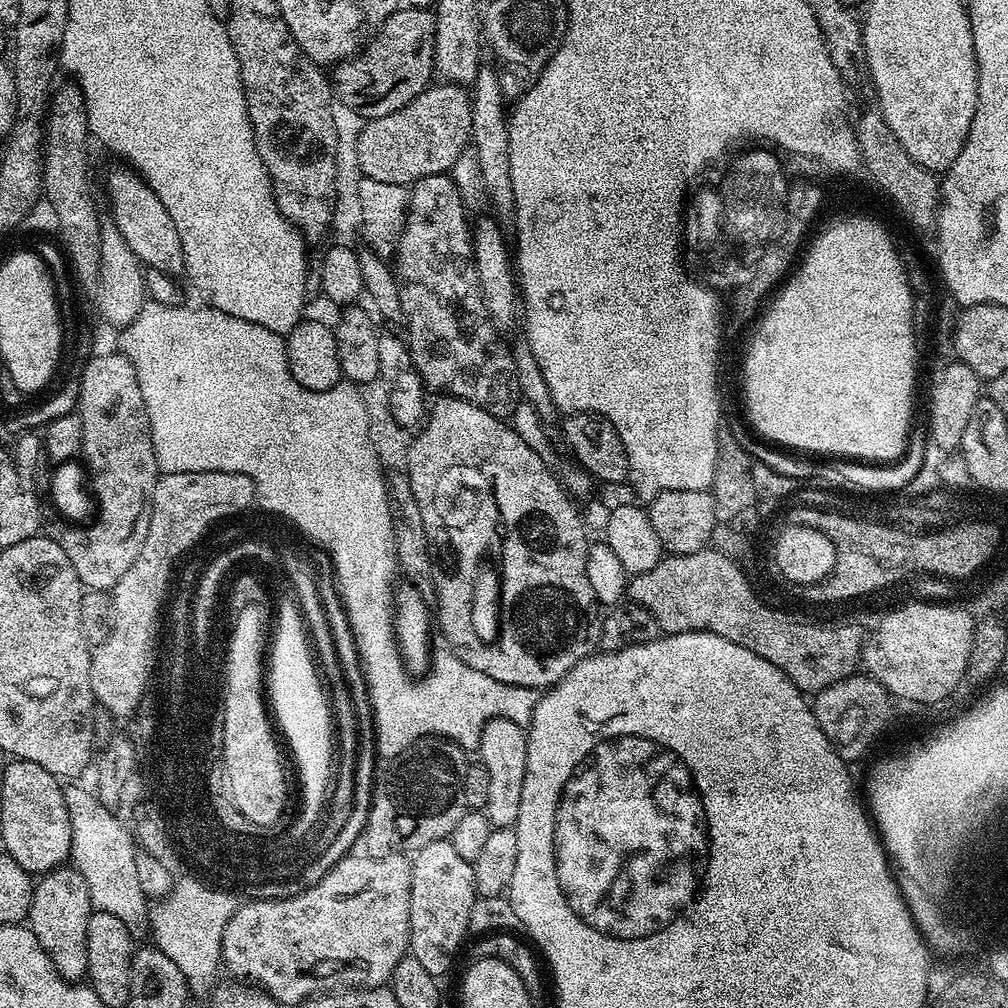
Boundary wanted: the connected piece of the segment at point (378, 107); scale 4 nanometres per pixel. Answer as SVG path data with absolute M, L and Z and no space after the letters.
M397 8L367 41L363 51L350 62L341 62L331 69L330 87L339 107L341 104L357 112L365 121L402 110L406 102L422 94L433 83L435 37L436 17L429 9Z

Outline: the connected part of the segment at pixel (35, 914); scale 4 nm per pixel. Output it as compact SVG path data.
M71 866L55 868L53 872L45 872L35 881L32 889L32 905L26 917L27 927L31 928L34 938L46 950L50 962L60 971L66 980L80 982L85 979L88 971L88 959L86 958L86 926L94 909L90 902L90 890L86 890L86 878L78 874L78 870Z

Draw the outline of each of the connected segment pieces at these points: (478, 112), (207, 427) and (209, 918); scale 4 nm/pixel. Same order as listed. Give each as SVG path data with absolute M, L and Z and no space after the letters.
M481 67L470 85L470 95L472 97L472 139L470 144L473 149L476 147L474 164L478 172L480 168L480 180L484 183L484 188L488 191L493 206L496 207L495 215L498 217L500 226L508 228L513 225L516 218L516 199L510 178L510 138L508 137L506 98L502 94L502 86L496 76L495 67Z
M145 299L138 318L129 324L127 329L119 333L119 351L127 356L134 366L134 374L138 374L138 386L142 390L142 402L146 402L146 414L150 434L154 442L156 464L161 473L165 472L237 472L246 474L256 483L256 498L259 507L266 513L272 513L277 518L288 518L289 525L297 524L312 540L317 540L329 552L330 563L336 574L336 583L340 589L340 597L344 600L344 609L356 639L356 646L360 650L360 662L364 666L364 677L368 683L368 696L372 700L372 711L378 721L378 736L382 741L382 752L388 758L395 758L401 751L411 746L415 740L424 736L438 736L446 740L453 740L458 747L465 750L476 750L480 746L480 735L483 727L491 719L509 719L521 726L527 726L532 720L536 703L540 701L541 693L535 688L526 686L510 686L506 682L498 682L490 678L490 674L482 674L482 670L472 667L466 660L460 660L451 650L443 650L431 657L430 667L421 680L411 680L409 669L400 659L400 650L396 647L394 631L394 583L392 579L398 576L396 562L396 547L394 546L394 530L390 518L390 504L388 502L388 485L386 472L370 438L367 410L363 404L361 389L351 382L335 384L330 390L311 392L306 390L290 374L288 365L288 349L283 335L274 330L266 330L266 326L258 326L254 322L246 322L246 318L234 318L234 314L226 314L222 310L211 306L204 308L188 308L184 304L178 306L162 306L162 302Z
M179 878L170 893L157 899L149 909L151 941L182 971L195 1005L205 1007L215 991L214 978L222 966L222 934L235 913L235 901L235 896L217 894L205 885L197 886L190 878Z

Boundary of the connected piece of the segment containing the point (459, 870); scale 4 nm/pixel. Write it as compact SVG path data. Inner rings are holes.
M446 839L422 846L410 863L410 954L418 958L432 976L444 978L456 960L456 951L470 936L470 910L477 898L472 861L461 858L454 851L451 839Z

